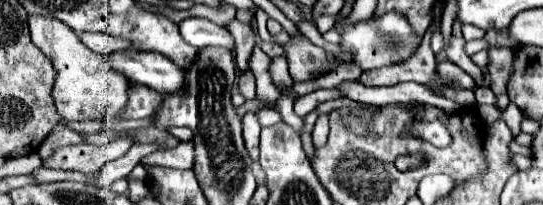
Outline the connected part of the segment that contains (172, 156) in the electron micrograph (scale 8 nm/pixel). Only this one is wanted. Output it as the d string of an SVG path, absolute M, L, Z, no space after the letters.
M181 142L177 148L167 150L165 158L161 158L161 164L175 170L193 168L193 142Z

